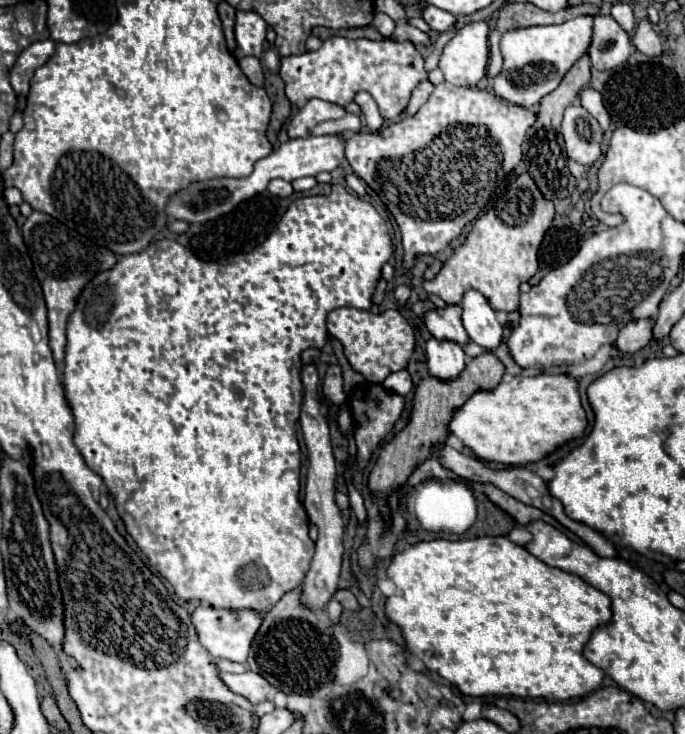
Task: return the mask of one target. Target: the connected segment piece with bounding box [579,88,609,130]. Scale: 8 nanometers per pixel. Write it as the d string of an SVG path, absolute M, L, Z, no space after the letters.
M585 88L579 96L581 96L581 106L599 122L599 126L603 130L607 130L609 128L609 112L603 106L601 94L597 90L593 90L593 88Z

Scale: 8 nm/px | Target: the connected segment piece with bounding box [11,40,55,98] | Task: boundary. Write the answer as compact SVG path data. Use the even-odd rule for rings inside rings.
M41 40L31 44L23 54L17 58L15 66L11 68L11 86L19 98L25 98L29 92L29 80L33 78L35 70L43 66L55 52L53 40Z

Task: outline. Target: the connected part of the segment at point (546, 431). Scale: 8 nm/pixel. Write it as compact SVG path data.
M563 374L539 376L505 376L493 390L477 390L463 406L453 410L449 432L457 436L479 460L499 464L529 464L551 454L557 446L583 436L587 426L585 410L581 408L577 380Z

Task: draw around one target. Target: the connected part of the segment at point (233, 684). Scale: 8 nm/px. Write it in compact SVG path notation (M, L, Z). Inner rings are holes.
M219 672L219 678L231 692L247 698L251 704L263 702L267 692L271 690L271 684L261 674L255 674L255 672L243 672L243 674Z

